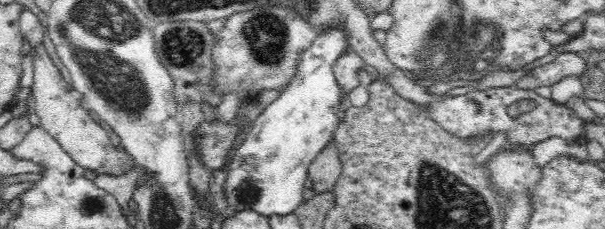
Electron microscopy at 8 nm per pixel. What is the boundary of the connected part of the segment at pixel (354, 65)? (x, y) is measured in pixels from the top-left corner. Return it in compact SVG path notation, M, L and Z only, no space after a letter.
M348 50L347 53L341 55L332 65L334 76L340 85L342 85L342 101L340 110L347 111L348 107L352 107L350 94L361 85L358 74L359 71L366 66L364 60L355 50Z

